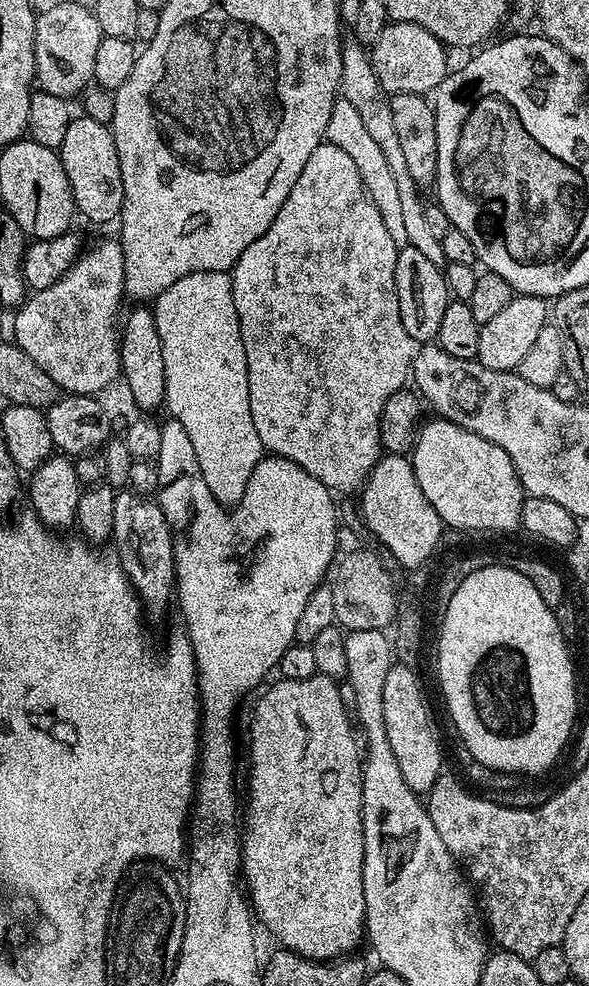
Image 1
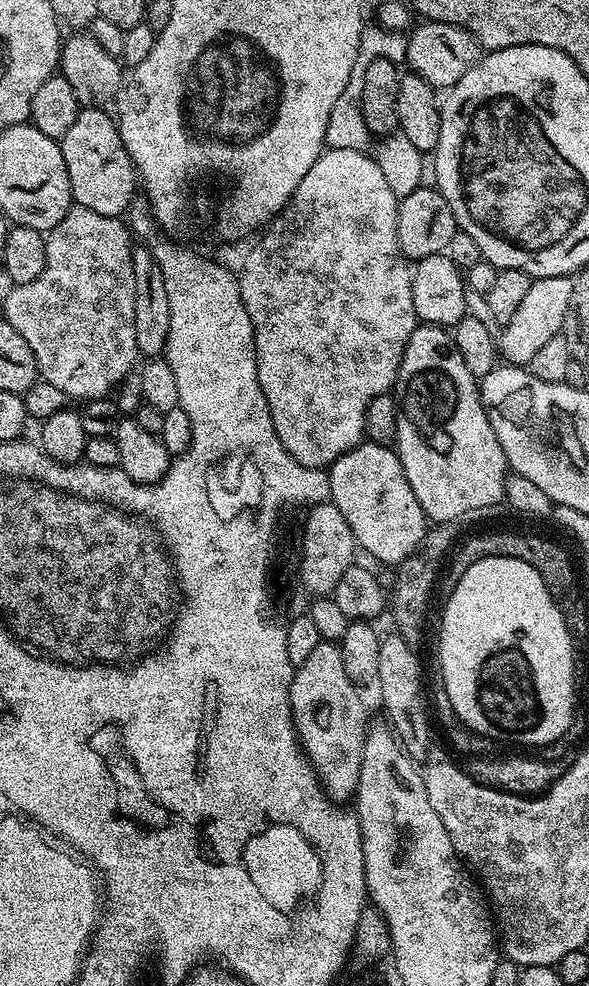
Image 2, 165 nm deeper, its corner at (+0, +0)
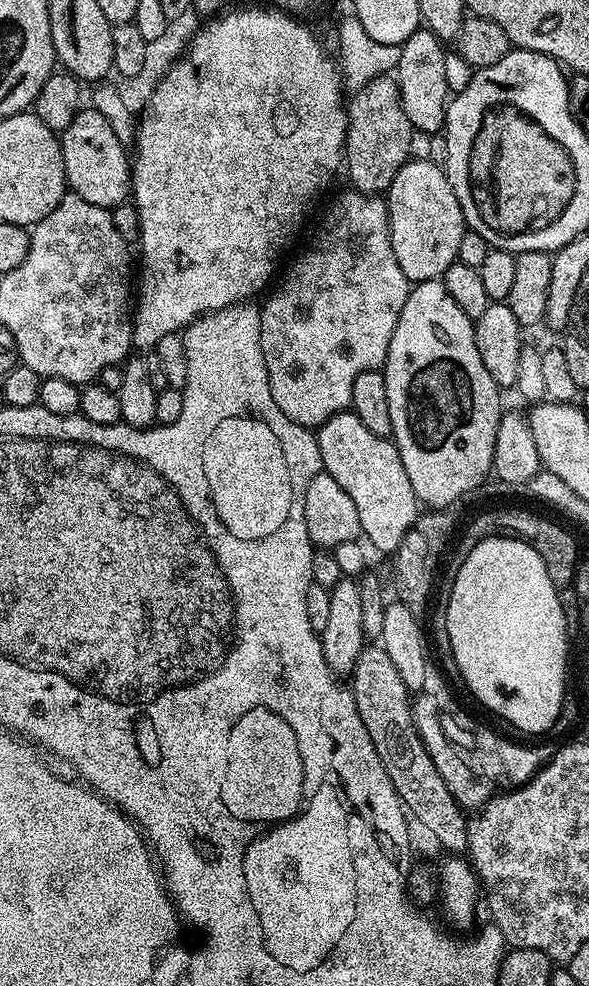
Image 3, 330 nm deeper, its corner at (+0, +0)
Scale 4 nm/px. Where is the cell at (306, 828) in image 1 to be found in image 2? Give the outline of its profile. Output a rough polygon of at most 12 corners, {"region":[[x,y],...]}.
{"region":[[339,643],[292,673],[296,738],[325,792],[351,801],[370,727]]}

